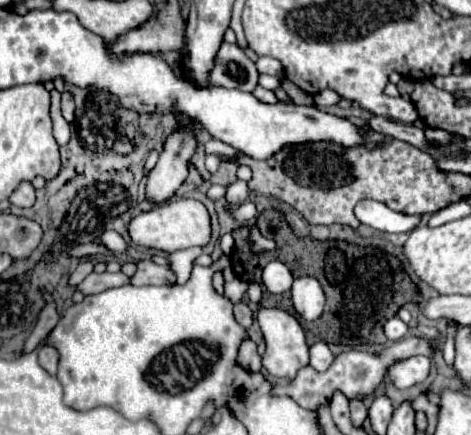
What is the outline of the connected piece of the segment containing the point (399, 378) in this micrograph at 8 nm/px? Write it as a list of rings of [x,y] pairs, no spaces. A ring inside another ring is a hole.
[[[417,355],[395,362],[387,368],[387,380],[399,389],[411,387],[422,382],[429,375],[431,360],[427,356]]]

